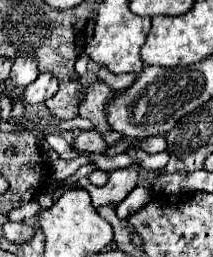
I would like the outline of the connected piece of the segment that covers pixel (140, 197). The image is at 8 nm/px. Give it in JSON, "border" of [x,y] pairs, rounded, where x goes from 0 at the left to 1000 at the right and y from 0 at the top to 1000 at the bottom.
{"border":[[[643,724],[624,732],[596,770],[549,802],[549,833],[559,848],[596,848],[615,825],[643,825],[653,809],[671,809],[690,786],[709,786],[709,732],[681,724]]]}

